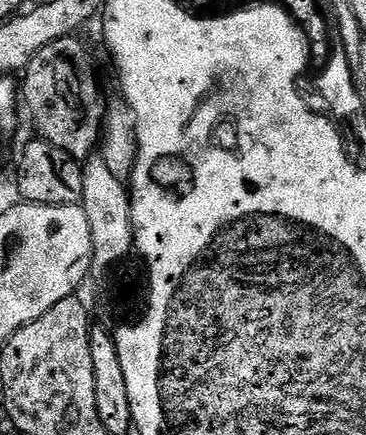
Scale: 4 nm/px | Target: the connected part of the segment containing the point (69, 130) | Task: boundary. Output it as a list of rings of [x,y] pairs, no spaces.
[[[76,36],[59,39],[31,59],[23,70],[23,105],[29,108],[29,117],[40,140],[84,163],[94,156],[103,136],[106,98],[103,93],[101,97],[93,57],[88,47],[77,40]]]

